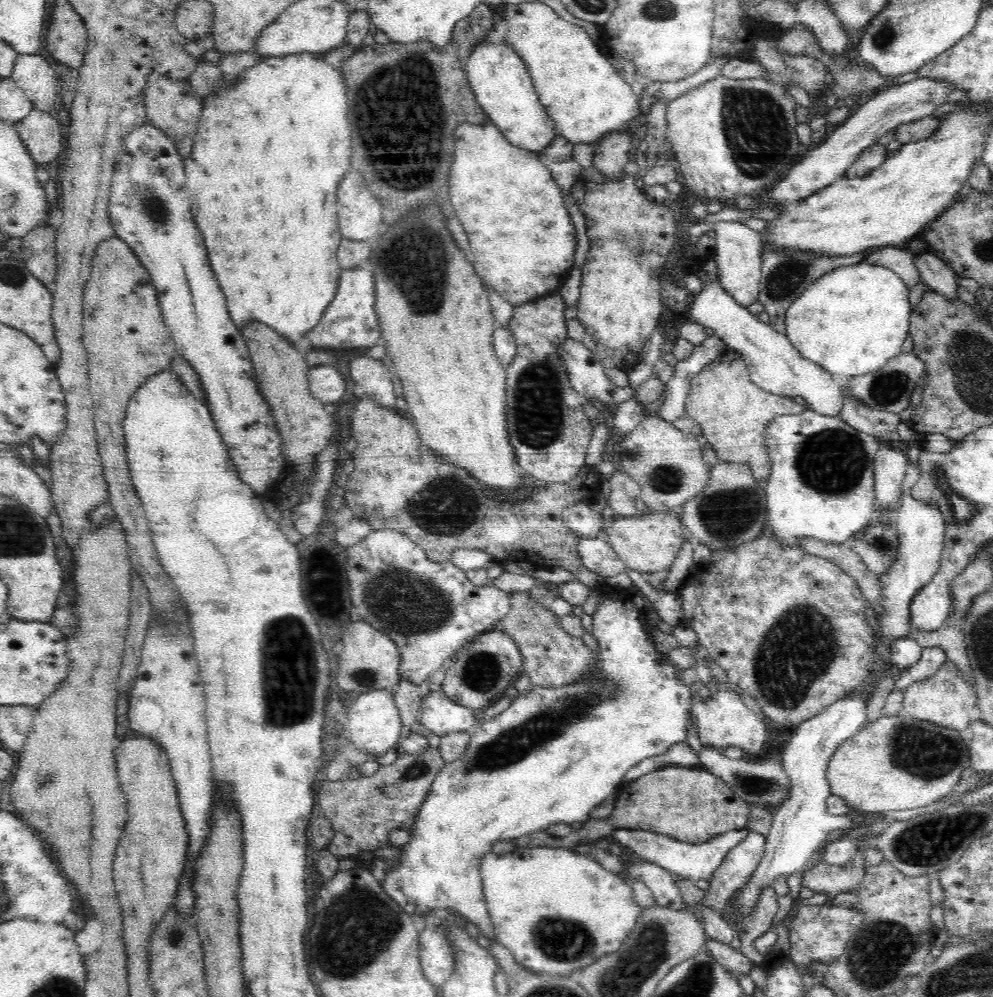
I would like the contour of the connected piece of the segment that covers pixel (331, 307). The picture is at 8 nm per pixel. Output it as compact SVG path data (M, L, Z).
M348 268L341 270L340 280L334 300L326 308L320 322L304 334L306 346L318 348L372 347L380 340L381 332L375 311L375 284L368 268Z

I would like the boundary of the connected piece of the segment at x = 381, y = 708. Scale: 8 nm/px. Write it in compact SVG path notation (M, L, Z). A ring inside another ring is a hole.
M388 688L358 694L353 704L347 705L347 714L341 725L341 731L349 735L351 742L358 749L364 749L373 756L378 756L402 740L400 739L402 726L403 722L395 703L394 691Z

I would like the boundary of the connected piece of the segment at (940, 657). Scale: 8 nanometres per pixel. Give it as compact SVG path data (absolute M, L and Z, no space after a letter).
M937 646L924 647L920 660L911 667L897 672L897 679L894 684L895 690L903 691L912 684L927 680L934 676L941 664L946 662L945 652Z

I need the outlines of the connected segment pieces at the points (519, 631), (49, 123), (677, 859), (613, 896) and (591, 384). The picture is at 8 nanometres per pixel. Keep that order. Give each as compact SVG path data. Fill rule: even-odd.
M524 592L510 593L510 612L494 623L492 630L512 637L522 655L523 670L533 685L544 688L560 688L586 676L598 662L594 653L582 639L570 636L559 625L560 619L550 611L548 604L539 604Z
M33 108L22 120L13 123L13 127L38 168L53 165L64 146L55 114Z
M614 829L610 837L613 842L631 848L640 858L654 861L680 878L690 879L692 882L698 880L709 882L713 878L716 868L724 862L728 852L740 844L748 833L748 829L731 830L702 844L683 843L663 834L634 829Z
M520 848L496 856L488 854L480 866L487 912L494 925L496 941L510 951L518 964L532 972L568 976L594 964L600 956L620 951L628 932L643 916L643 908L634 902L630 881L606 870L592 856L576 854L566 848Z
M569 336L560 344L562 361L576 393L608 407L630 400L634 396L631 386L618 388L608 380L600 359L580 341Z

